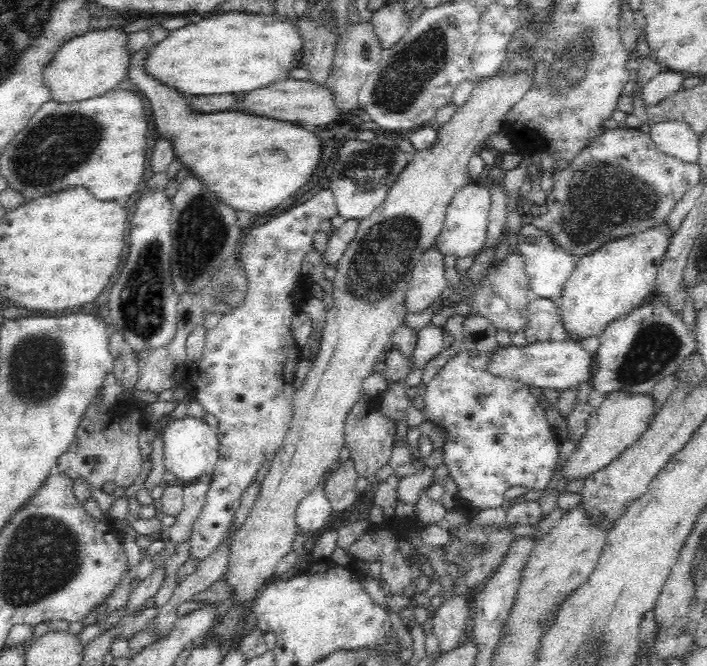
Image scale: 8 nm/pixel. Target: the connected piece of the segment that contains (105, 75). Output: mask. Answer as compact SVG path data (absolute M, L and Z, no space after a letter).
M118 28L95 29L75 36L56 48L52 60L42 66L41 84L48 89L48 101L56 103L75 103L102 96L112 90L116 84L126 82L125 73L129 56L124 51L126 33Z

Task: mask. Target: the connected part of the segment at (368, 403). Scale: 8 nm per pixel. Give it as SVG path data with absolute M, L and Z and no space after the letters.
M360 398L350 409L343 427L345 444L350 449L357 477L364 477L365 479L375 474L378 468L385 468L394 446L394 436L397 431L397 428L387 423L387 420L381 418L378 414L374 414L374 409L378 406L378 403L378 400Z

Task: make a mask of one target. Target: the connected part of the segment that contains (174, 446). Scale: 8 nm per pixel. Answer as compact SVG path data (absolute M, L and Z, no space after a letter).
M185 416L170 423L163 432L164 466L178 480L184 481L182 487L193 484L200 476L213 472L219 462L220 442L210 426L202 419Z

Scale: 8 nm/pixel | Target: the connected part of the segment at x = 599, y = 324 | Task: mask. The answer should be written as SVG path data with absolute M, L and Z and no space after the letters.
M669 216L653 228L616 236L580 257L559 300L568 336L572 339L599 336L611 322L630 314L653 296L656 274L672 236L668 220Z

